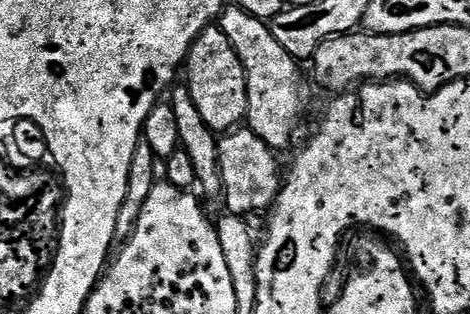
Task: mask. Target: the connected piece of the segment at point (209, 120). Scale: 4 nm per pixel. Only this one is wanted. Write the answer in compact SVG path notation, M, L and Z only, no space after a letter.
M217 27L203 29L187 53L186 84L189 86L197 112L216 135L222 135L244 124L247 116L247 80L245 67L233 51L233 43L225 39L225 31Z

